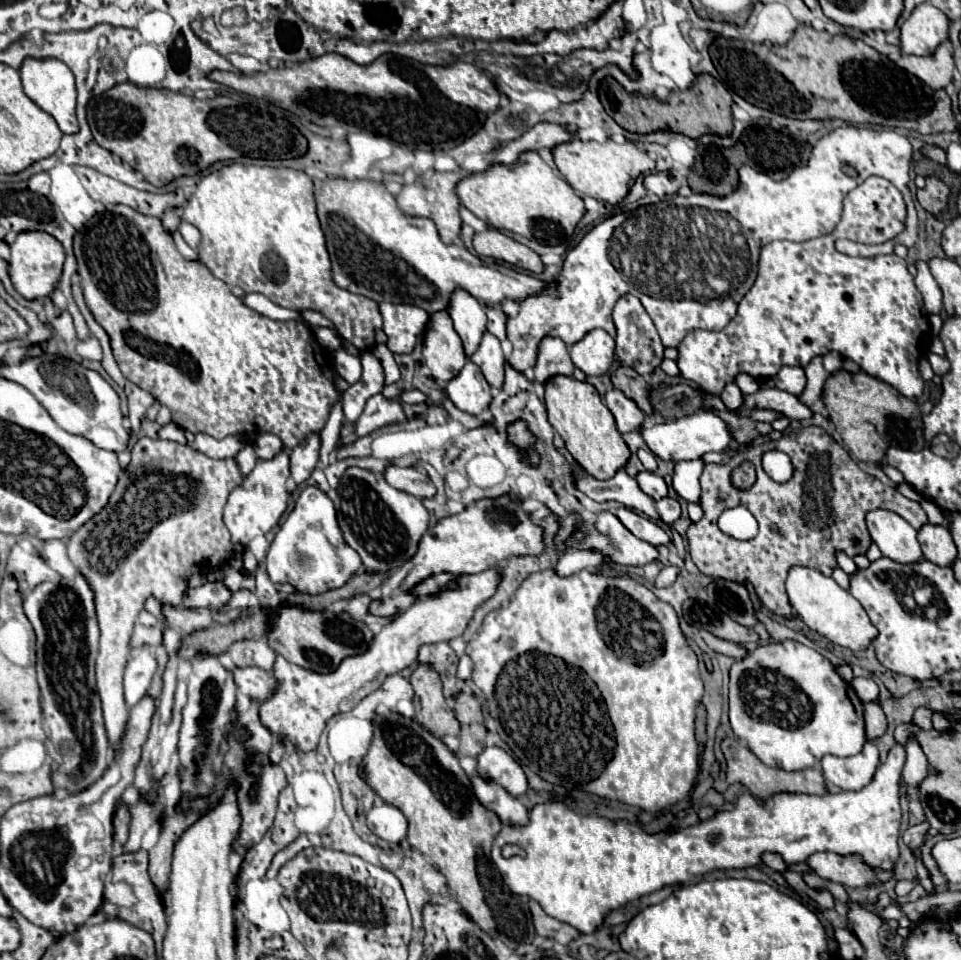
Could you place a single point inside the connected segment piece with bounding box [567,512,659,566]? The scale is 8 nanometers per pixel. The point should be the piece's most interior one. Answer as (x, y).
(620, 545)

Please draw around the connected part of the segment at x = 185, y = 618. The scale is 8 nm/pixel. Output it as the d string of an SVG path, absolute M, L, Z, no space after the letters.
M161 606L161 612L167 620L167 626L181 628L185 634L191 634L201 628L209 628L213 624L209 610L191 610L185 606Z

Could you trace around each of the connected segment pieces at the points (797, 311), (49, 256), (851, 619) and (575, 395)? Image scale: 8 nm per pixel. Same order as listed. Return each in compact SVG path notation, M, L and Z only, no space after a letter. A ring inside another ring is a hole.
M871 176L867 178L863 184L859 184L855 190L851 190L843 202L843 218L839 222L839 226L827 234L827 236L821 236L821 238L813 238L813 240L807 240L807 242L789 242L789 240L777 240L777 242L771 242L767 246L763 246L761 250L761 256L759 256L759 274L757 274L757 280L753 284L753 288L743 296L743 300L739 302L739 310L737 310L737 316L721 330L721 332L707 332L707 330L693 330L691 334L685 336L685 340L679 344L679 358L677 358L677 366L681 370L681 376L695 382L697 386L701 386L703 390L711 392L711 394L721 394L723 386L727 382L733 382L735 376L739 372L747 372L749 376L753 378L771 378L775 376L781 366L807 366L809 360L813 356L823 356L827 354L829 350L837 350L843 358L849 358L853 362L857 362L861 366L863 372L867 372L869 376L875 376L883 382L887 382L889 386L893 386L895 390L899 390L903 396L907 398L917 398L921 396L923 392L923 378L919 374L919 358L925 354L925 350L929 348L929 342L931 342L931 326L927 324L927 312L925 312L925 306L923 306L923 296L921 292L917 290L915 282L913 282L913 276L907 272L907 262L899 256L873 256L873 258L853 258L853 256L841 256L841 252L835 250L835 240L837 238L851 238L851 226L861 226L861 224L889 224L891 220L897 220L897 222L903 222L905 218L905 202L901 198L901 192L885 178L879 178L879 176Z
M25 230L25 232L19 232L15 236L15 242L9 244L9 248L11 248L9 276L11 276L11 282L17 288L17 292L27 300L47 298L55 290L59 276L61 276L61 268L63 268L63 262L65 262L63 244L47 232Z
M793 566L787 576L787 596L791 600L793 610L811 630L819 632L821 636L839 646L851 650L863 650L877 636L877 628L871 624L865 608L847 590L843 590L831 576L819 574L819 570Z
M563 374L551 376L545 382L545 406L549 424L559 432L559 436L565 440L567 450L585 472L589 472L597 480L607 480L613 478L615 472L627 464L629 448L615 428L611 410L601 402L599 392L593 384L579 382Z

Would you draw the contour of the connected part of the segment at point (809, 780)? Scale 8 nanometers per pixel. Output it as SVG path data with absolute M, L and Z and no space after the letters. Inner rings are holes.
M725 740L723 742L723 752L727 758L727 784L743 784L749 788L749 792L757 798L769 798L777 792L791 792L791 794L825 794L825 780L819 768L805 768L805 770L797 770L797 772L785 772L781 768L769 768L765 766L745 744L737 742L737 740Z

